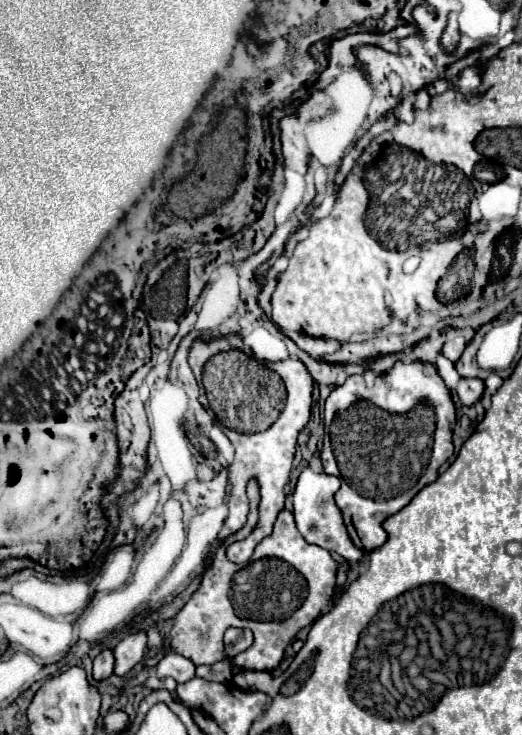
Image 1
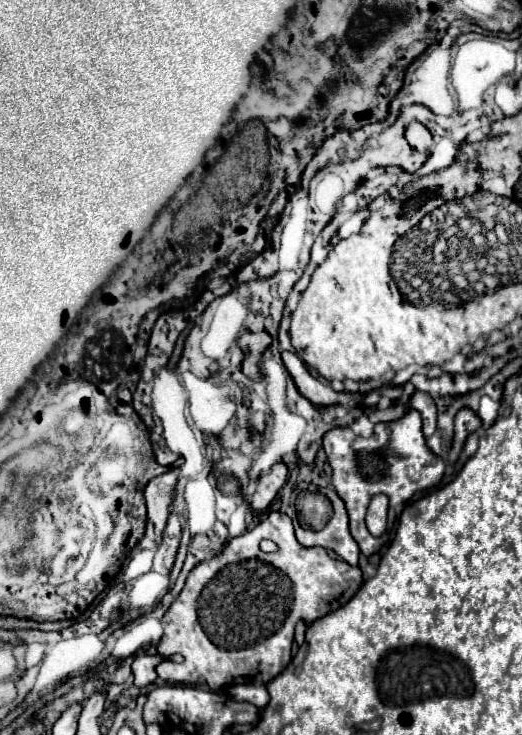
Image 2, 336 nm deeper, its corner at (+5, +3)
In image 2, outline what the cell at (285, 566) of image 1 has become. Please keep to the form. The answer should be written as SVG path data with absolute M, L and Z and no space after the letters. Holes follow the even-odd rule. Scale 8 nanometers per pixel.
M271 511L267 519L263 519L255 529L231 539L223 553L219 557L213 557L211 561L203 561L199 563L197 567L193 567L193 571L189 573L187 581L185 581L185 587L183 591L179 593L179 597L175 597L175 601L171 603L171 607L167 609L165 617L163 617L163 637L161 641L157 643L157 655L163 657L163 661L157 665L157 675L165 681L179 681L179 683L187 683L187 685L193 685L193 683L199 683L199 681L205 681L211 689L223 689L225 685L237 685L237 683L253 683L253 679L261 679L263 683L269 683L273 677L277 677L291 661L291 647L293 647L293 629L297 625L299 619L305 619L307 623L313 623L315 619L339 609L343 605L343 595L345 595L345 603L357 593L357 589L363 585L363 579L361 579L361 569L359 567L351 567L347 565L345 561L341 559L331 559L327 555L327 551L323 547L311 547L311 549L305 549L297 543L295 539L295 531L293 531L293 525L291 525L291 519L279 511ZM261 539L273 539L277 545L279 545L279 551L277 553L263 553L259 549L259 541ZM171 655L183 655L183 663L175 663L171 661L169 657Z

